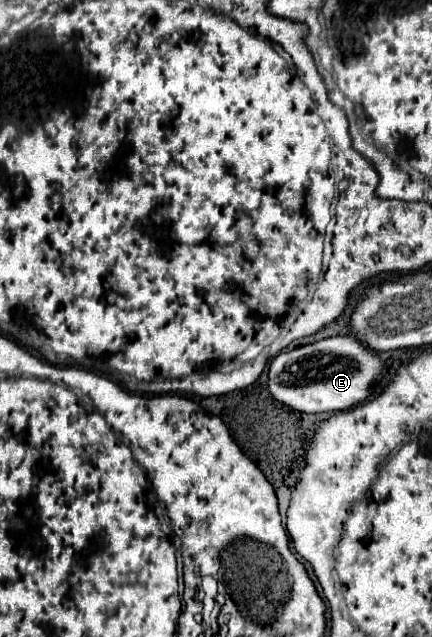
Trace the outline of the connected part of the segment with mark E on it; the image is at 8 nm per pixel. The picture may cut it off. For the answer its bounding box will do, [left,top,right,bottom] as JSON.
[268,336,384,412]

